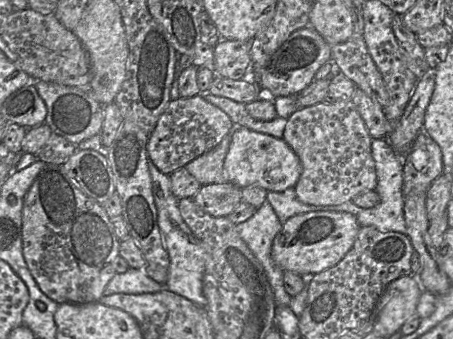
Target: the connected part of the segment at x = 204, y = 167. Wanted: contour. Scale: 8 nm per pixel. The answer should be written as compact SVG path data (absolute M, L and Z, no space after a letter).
M233 126L222 141L208 152L187 163L184 167L201 185L226 182L224 160L229 151L233 132L240 126Z

